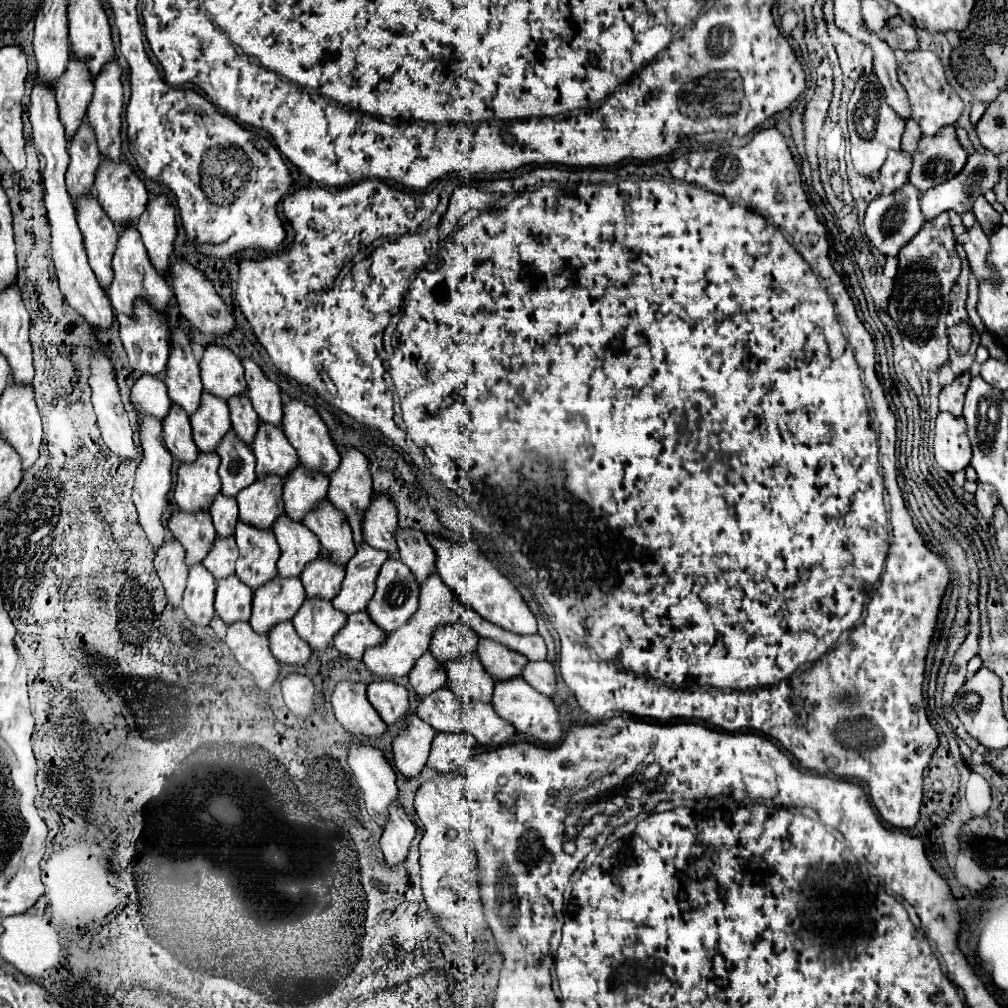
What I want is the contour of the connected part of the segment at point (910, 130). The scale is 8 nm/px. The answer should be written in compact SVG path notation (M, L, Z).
M906 120L906 128L902 134L902 150L906 150L908 154L914 152L920 138L922 138L922 132L920 132L918 124L914 124L914 120Z

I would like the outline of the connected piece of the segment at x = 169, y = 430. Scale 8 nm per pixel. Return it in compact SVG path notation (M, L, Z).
M172 404L170 414L162 424L162 440L172 456L176 456L182 464L190 464L198 458L198 448L192 440L192 426L188 414Z

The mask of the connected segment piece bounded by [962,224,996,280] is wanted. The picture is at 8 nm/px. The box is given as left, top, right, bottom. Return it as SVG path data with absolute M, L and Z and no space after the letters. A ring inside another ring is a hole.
M974 224L972 228L966 228L966 234L968 234L968 240L962 242L966 254L968 254L968 260L970 260L970 266L976 274L978 280L982 278L988 278L988 280L996 280L996 272L988 268L986 264L986 252L990 248L990 242L988 242L988 236L984 234L984 230L980 228L980 224Z

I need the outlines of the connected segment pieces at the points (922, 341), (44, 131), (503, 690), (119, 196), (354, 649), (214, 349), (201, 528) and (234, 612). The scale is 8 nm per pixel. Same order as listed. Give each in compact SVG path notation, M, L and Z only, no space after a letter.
M942 212L934 220L924 222L920 232L898 254L898 276L896 276L894 294L888 304L888 314L902 334L904 350L920 364L922 370L940 370L944 364L948 364L948 336L946 336L944 318L946 318L948 306L950 306L950 300L948 300L950 290L960 274L960 258L958 258L954 246L956 246L956 240L952 234L948 214Z
M38 82L34 84L32 98L30 98L30 122L32 122L32 138L36 146L36 154L40 160L40 174L42 174L42 186L44 186L44 204L48 210L48 222L52 228L52 260L56 266L56 276L60 290L64 294L64 300L94 328L94 330L108 330L116 316L110 304L110 298L106 290L98 284L88 258L86 250L82 244L82 234L76 222L76 210L70 202L70 196L64 186L64 174L68 168L68 142L64 136L64 126L58 120L58 108L56 108L56 98L54 92L48 88L42 88Z
M524 678L518 680L504 680L504 682L496 682L494 686L494 698L492 698L492 706L496 710L496 714L510 722L518 734L522 734L524 738L540 744L540 746L556 746L562 742L562 724L560 724L560 714L554 706L554 702L548 696L542 696L540 692L536 692L530 684L526 684Z
M102 160L96 172L94 188L100 206L120 228L136 224L146 210L148 192L144 188L144 182L124 160Z
M356 612L348 616L346 626L334 636L334 648L340 654L362 660L368 648L380 646L386 640L386 632L380 630L368 616L368 612Z
M208 346L204 350L204 358L200 362L200 378L206 392L226 402L248 392L244 366L232 352L220 346Z
M176 512L168 520L168 528L174 538L184 546L188 566L200 564L216 540L216 530L208 512Z
M236 576L224 578L216 586L216 602L214 608L226 624L234 624L236 620L250 620L252 614L252 590L240 582Z

